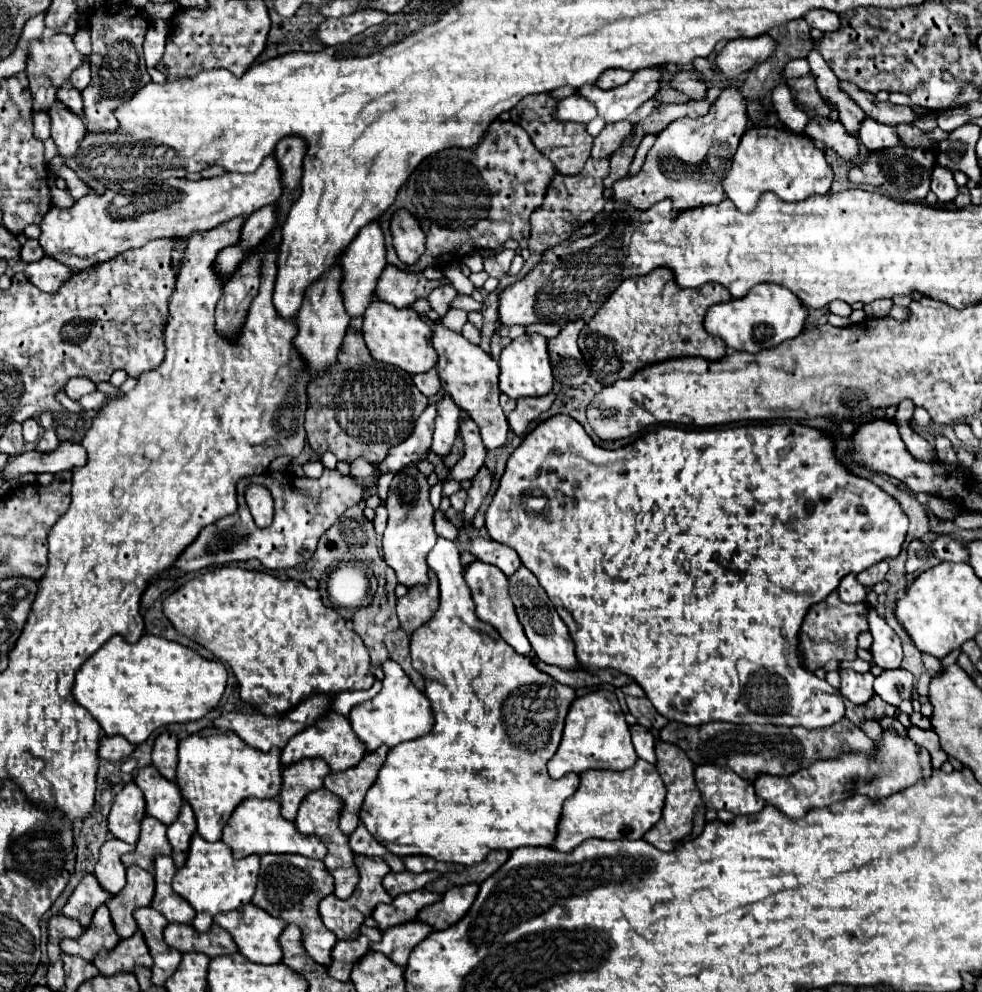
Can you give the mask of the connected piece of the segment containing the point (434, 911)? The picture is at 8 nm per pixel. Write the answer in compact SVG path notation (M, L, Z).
M479 884L451 888L441 896L441 900L437 904L423 908L419 912L417 920L433 926L435 930L445 930L445 928L453 926L455 922L459 922L467 914L477 892L479 892Z

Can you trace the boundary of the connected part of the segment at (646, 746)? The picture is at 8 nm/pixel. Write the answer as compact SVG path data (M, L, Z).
M637 724L637 726L631 726L631 736L633 736L633 746L637 750L637 756L655 764L655 750L653 750L655 738L653 738L653 734L645 726Z

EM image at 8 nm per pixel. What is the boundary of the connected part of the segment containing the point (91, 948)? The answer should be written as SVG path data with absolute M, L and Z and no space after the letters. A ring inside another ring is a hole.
M103 904L103 906L99 906L95 910L91 926L83 932L83 936L77 938L77 940L65 938L61 942L61 950L65 954L71 954L71 956L81 956L85 960L93 960L101 948L111 950L119 940L121 938L115 932L115 926L113 926L113 920L109 916L109 910Z

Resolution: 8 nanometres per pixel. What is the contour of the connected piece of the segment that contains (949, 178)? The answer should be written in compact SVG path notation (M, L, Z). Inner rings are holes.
M935 166L933 176L931 176L931 190L939 198L939 202L951 202L959 192L959 188L953 180L953 172L949 168Z

